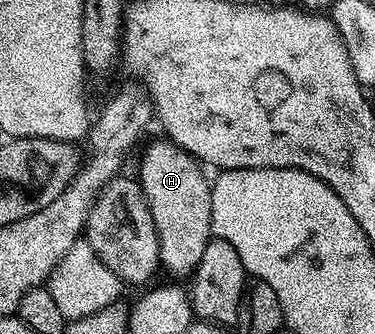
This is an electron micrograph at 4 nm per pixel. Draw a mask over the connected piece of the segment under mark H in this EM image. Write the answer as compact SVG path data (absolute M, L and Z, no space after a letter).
M161 140L145 148L138 173L144 199L152 210L160 249L160 266L184 279L198 268L198 260L202 260L202 252L206 252L206 244L214 236L210 220L212 187L209 179L204 179L203 172L201 163L181 146Z

